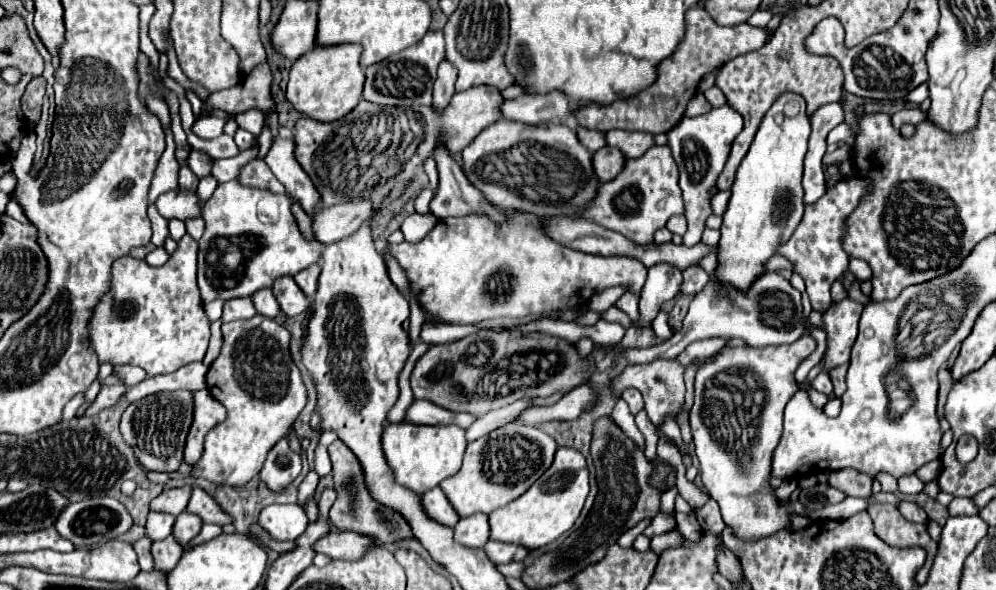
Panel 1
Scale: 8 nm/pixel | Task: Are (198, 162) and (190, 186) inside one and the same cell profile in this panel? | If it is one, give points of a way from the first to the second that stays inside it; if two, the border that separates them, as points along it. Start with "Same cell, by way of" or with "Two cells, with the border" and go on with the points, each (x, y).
Two cells, with the border (188, 165), (189, 168), (200, 179)

